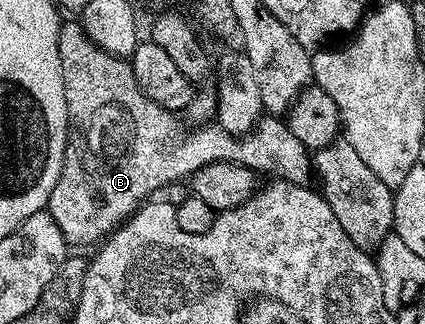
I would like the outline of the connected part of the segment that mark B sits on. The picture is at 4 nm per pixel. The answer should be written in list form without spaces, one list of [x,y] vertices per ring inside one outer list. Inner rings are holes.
[[[66,20],[59,31],[59,59],[63,67],[63,91],[67,99],[67,115],[69,116],[69,138],[65,144],[65,162],[63,163],[63,171],[59,175],[59,179],[55,183],[55,187],[49,196],[47,212],[55,219],[55,223],[59,223],[59,231],[63,231],[66,242],[70,246],[73,245],[93,245],[96,246],[102,242],[114,229],[118,228],[122,223],[129,220],[134,213],[137,212],[142,203],[148,202],[150,198],[156,194],[158,189],[162,189],[164,185],[169,185],[173,181],[184,182],[186,179],[192,178],[195,171],[199,171],[199,167],[205,167],[207,163],[219,163],[226,161],[227,163],[235,163],[242,165],[248,169],[252,169],[254,174],[270,173],[268,176],[273,179],[289,181],[292,185],[302,187],[308,186],[311,181],[311,153],[306,149],[303,143],[299,143],[299,139],[295,139],[295,135],[291,135],[288,124],[280,116],[262,115],[257,120],[257,124],[249,130],[238,136],[236,133],[228,133],[222,126],[216,123],[201,123],[196,127],[189,127],[184,133],[181,125],[176,121],[174,114],[170,110],[159,107],[159,103],[155,103],[144,91],[139,87],[139,83],[133,74],[132,64],[126,58],[116,57],[114,53],[103,51],[97,46],[92,39],[85,34],[85,29],[76,20]]]

